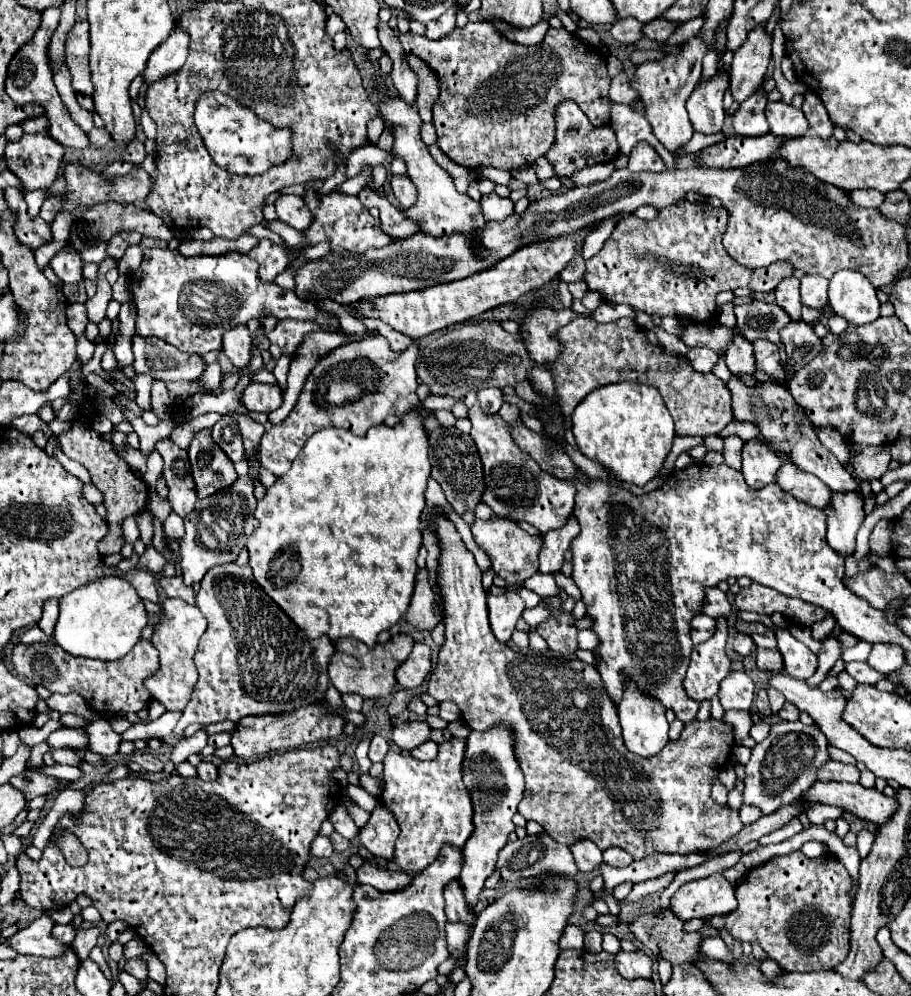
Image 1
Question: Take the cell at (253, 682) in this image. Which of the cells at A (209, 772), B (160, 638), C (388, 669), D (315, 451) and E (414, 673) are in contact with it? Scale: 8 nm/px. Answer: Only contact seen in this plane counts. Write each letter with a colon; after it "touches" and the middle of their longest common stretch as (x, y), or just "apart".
A: apart
B: touches (195, 653)
C: touches (329, 661)
D: touches (284, 610)
E: apart

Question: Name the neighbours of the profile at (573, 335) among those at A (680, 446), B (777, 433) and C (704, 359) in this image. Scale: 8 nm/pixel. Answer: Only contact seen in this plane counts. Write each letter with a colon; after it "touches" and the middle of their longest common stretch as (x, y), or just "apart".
A: touches (690, 435)
B: touches (731, 401)
C: touches (694, 366)

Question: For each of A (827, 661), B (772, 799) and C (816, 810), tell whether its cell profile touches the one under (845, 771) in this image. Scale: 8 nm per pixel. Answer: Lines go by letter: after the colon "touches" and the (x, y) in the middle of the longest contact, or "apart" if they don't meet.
A: apart
B: touches (821, 769)
C: apart

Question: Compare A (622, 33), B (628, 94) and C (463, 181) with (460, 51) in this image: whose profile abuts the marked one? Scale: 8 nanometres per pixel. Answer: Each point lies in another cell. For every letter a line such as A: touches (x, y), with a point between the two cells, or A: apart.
A: apart
B: touches (608, 92)
C: touches (452, 159)

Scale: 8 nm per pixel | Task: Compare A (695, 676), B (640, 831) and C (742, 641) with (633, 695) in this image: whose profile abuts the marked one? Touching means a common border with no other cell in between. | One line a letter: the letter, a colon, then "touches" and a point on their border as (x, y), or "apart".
A: apart
B: touches (624, 740)
C: apart

